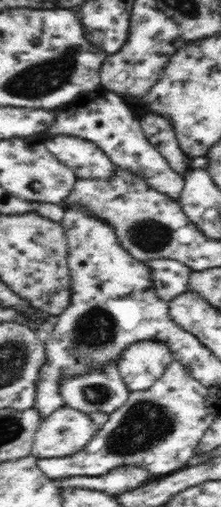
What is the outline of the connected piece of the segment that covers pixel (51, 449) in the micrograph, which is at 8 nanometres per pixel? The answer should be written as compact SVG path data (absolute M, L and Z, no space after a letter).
M63 405L41 421L35 432L31 454L38 459L74 455L98 430L87 413Z

